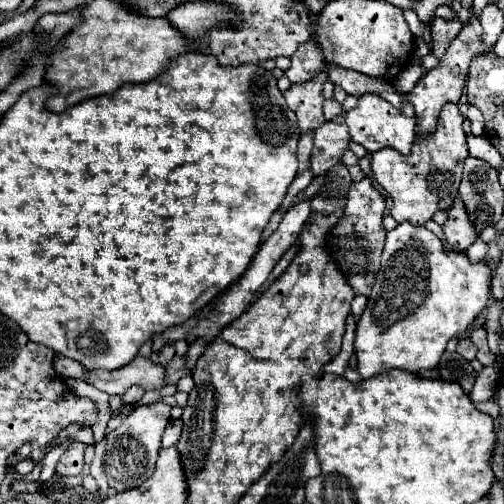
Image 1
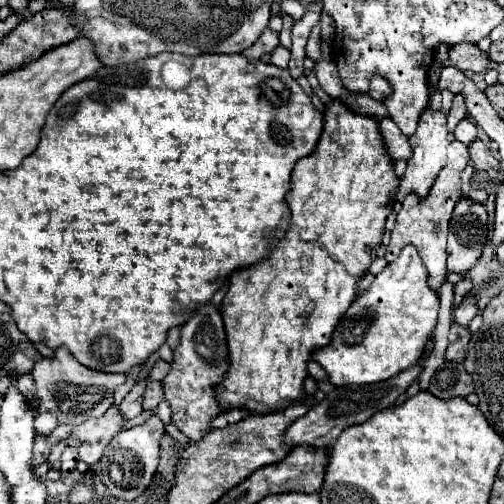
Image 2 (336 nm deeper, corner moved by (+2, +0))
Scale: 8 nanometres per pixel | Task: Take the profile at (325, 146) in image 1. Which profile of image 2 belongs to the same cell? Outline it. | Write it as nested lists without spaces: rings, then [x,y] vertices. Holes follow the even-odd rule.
[[[381,118],[379,120],[379,132],[383,136],[385,150],[391,160],[407,160],[411,156],[411,146],[407,136],[397,128],[397,124],[391,118]]]

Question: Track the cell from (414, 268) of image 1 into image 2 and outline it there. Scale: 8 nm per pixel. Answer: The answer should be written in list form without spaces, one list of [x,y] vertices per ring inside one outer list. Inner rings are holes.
[[[407,244],[399,258],[375,276],[371,288],[355,298],[337,324],[331,344],[313,354],[333,384],[377,384],[411,368],[421,358],[425,344],[433,338],[439,314],[439,292],[427,284],[427,276],[417,250]]]

